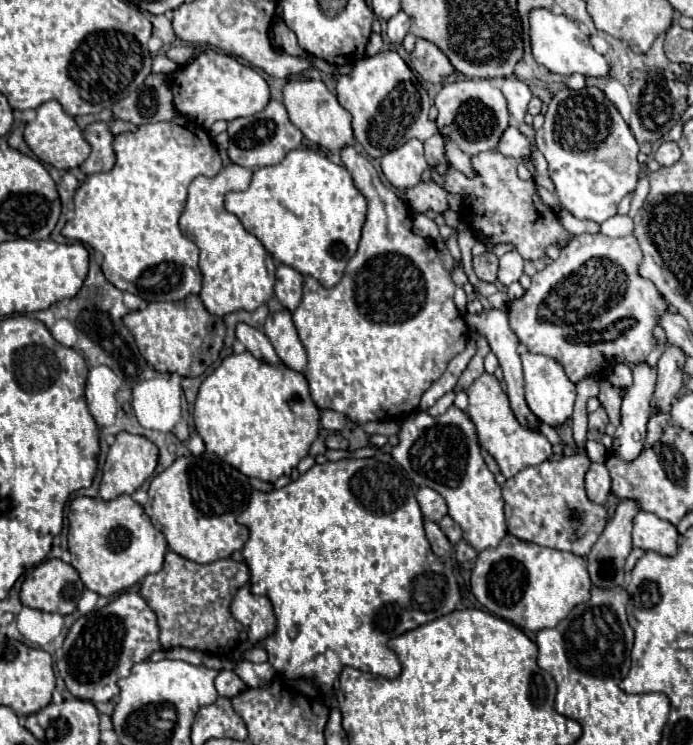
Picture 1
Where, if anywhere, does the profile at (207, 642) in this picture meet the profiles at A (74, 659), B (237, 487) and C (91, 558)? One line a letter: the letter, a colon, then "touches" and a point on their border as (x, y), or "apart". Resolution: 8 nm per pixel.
A: touches (154, 614)
B: touches (194, 560)
C: touches (158, 571)

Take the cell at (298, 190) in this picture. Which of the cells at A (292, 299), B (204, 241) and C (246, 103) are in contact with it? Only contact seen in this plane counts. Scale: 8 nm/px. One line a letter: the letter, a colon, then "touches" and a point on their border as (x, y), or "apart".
A: touches (292, 267)
B: touches (242, 223)
C: apart

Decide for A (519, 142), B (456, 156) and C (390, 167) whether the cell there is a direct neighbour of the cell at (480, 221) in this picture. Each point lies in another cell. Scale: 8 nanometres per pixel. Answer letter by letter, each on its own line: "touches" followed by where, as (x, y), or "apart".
A: touches (508, 156)
B: touches (454, 166)
C: touches (424, 155)

